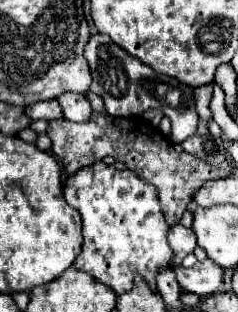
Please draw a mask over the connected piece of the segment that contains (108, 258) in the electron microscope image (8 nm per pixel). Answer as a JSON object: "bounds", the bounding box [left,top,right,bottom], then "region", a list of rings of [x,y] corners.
{"bounds":[63,161,173,295],"region":[[[99,161],[91,165],[91,169],[81,169],[75,177],[67,177],[63,195],[65,201],[81,213],[83,245],[73,265],[113,287],[117,295],[131,289],[135,275],[141,275],[155,287],[155,275],[161,265],[169,265],[173,255],[167,243],[169,225],[163,221],[155,189],[139,181],[131,171],[119,171]]]}

